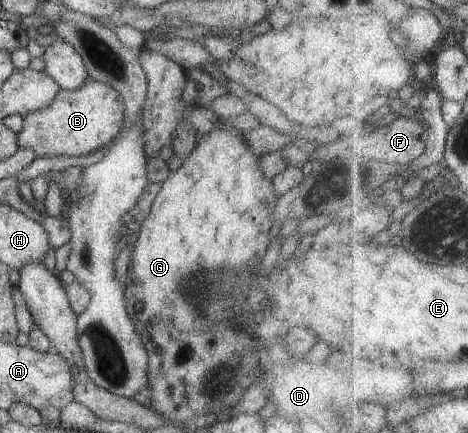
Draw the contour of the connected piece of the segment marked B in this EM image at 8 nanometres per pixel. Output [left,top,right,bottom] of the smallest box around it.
[17,77,124,158]

